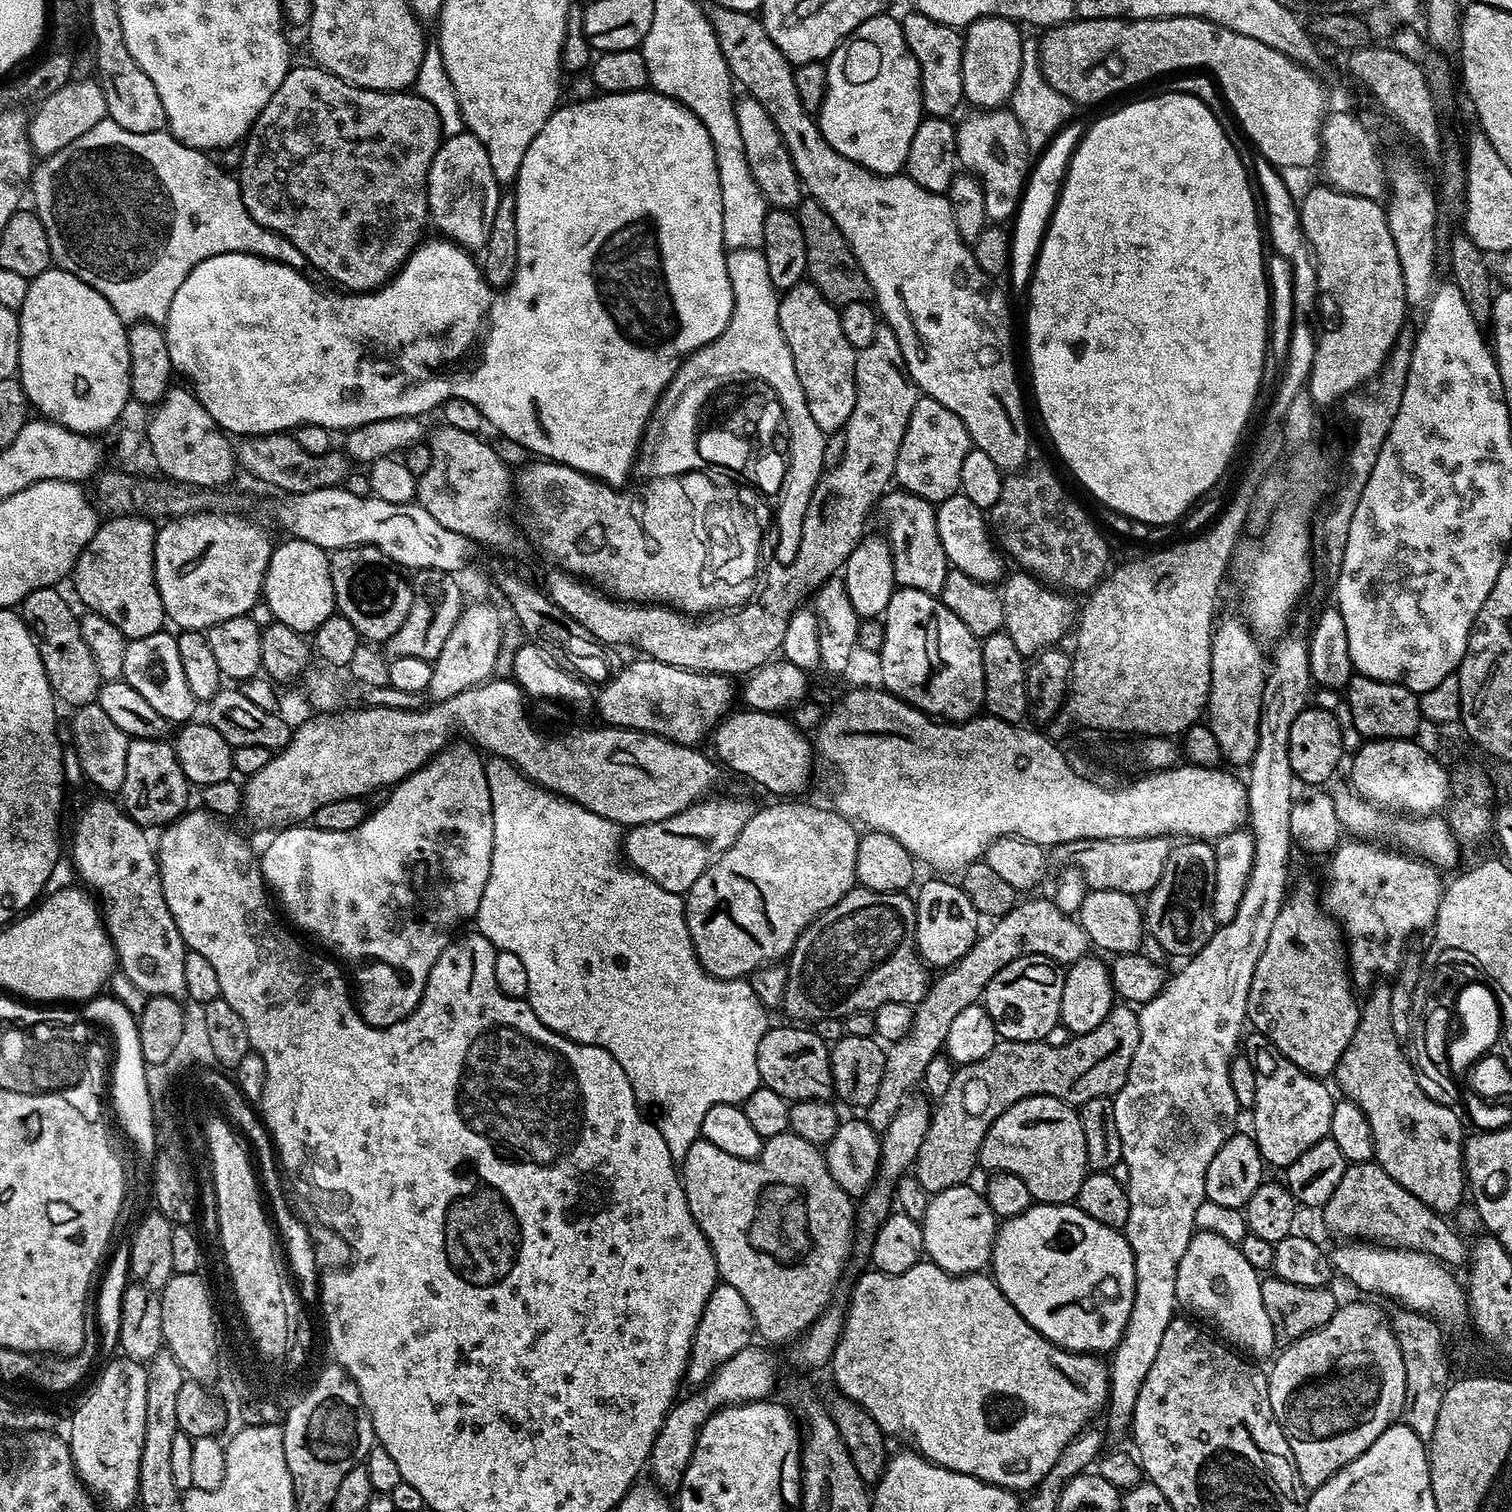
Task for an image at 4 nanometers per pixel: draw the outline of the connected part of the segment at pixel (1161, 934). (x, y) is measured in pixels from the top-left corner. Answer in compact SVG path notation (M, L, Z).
M1189 839L1177 843L1168 855L1162 878L1158 878L1151 892L1147 893L1143 905L1147 935L1156 939L1162 951L1191 958L1198 955L1215 934L1218 927L1212 909L1215 861L1214 847L1207 840Z

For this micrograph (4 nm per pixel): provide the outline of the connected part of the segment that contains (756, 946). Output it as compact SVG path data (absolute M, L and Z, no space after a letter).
M772 803L776 804L762 809L761 812L760 809L753 811L752 816L746 822L746 826L742 826L742 834L738 834L738 838L734 838L734 846L730 846L730 850L723 852L704 871L702 878L698 878L698 882L694 882L694 886L690 886L690 890L684 896L684 917L686 918L686 926L690 930L690 938L692 939L692 945L696 951L698 962L710 975L717 976L720 980L748 978L751 977L757 968L762 968L791 957L792 947L798 942L800 935L823 912L830 910L830 906L834 906L847 892L851 892L853 888L857 887L856 863L858 862L858 842L860 841L861 833L853 821L847 820L845 816L833 814L831 811L828 813L819 812L816 808L787 808L784 805L787 803Z

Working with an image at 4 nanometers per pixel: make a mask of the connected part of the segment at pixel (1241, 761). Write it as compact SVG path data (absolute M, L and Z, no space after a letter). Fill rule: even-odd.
M1221 619L1213 630L1211 688L1206 716L1211 733L1219 743L1221 757L1241 768L1251 763L1257 749L1258 722L1267 676L1266 656L1260 647L1255 633L1241 619Z

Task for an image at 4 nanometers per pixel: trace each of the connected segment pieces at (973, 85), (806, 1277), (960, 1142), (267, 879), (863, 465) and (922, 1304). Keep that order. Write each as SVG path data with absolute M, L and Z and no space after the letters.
M1001 16L978 18L963 29L962 90L964 100L972 103L973 109L1003 108L1011 101L1022 69L1022 44L1025 37L1020 31L1022 28L1017 21Z
M789 1130L767 1137L757 1159L743 1160L725 1154L701 1138L686 1150L686 1158L678 1171L684 1181L690 1214L694 1214L694 1222L698 1222L710 1242L716 1275L746 1298L755 1335L760 1335L768 1346L795 1341L833 1303L832 1291L844 1272L844 1263L852 1248L854 1252L852 1228L854 1232L858 1212L853 1197L834 1182L823 1151Z
M1113 1006L1108 1017L1098 1026L1094 1026L1094 1030L1081 1036L1073 1035L1068 1038L1072 1040L1066 1041L1065 1044L1052 1045L1052 1042L1042 1040L1030 1042L1000 1040L994 1046L994 1050L986 1054L986 1058L978 1058L978 1062L959 1065L954 1074L954 1082L950 1082L946 1094L942 1094L942 1098L935 1101L926 1138L916 1152L914 1175L918 1182L929 1194L950 1190L959 1184L968 1184L972 1171L977 1171L982 1142L990 1126L1002 1114L1006 1114L1006 1110L1010 1110L1014 1102L1022 1102L1022 1098L1053 1096L1067 1104L1079 1106L1090 1102L1090 1098L1115 1097L1116 1092L1122 1090L1126 1082L1134 1050L1138 1050L1139 1037L1140 1018L1137 1009L1132 1006Z
M449 743L447 748L443 748L437 756L433 756L417 772L410 774L401 784L395 785L387 793L388 801L378 805L377 808L373 807L367 819L354 830L335 832L334 830L322 830L315 826L289 826L279 829L273 835L276 837L265 846L260 856L260 869L264 875L264 882L274 893L278 904L278 899L280 899L279 907L281 909L284 907L288 911L287 919L305 937L313 936L321 944L319 947L325 953L331 954L347 969L354 981L354 992L358 997L360 1017L375 1028L394 1026L398 1021L408 1017L418 1006L434 962L438 962L438 956L442 954L442 950L446 950L446 946L452 943L458 932L456 927L466 923L467 920L469 923L475 917L478 902L482 902L486 890L486 878L490 878L490 862L494 846L494 814L492 813L490 786L486 782L486 770L484 769L486 760L471 743L456 743Z
M887 326L877 327L874 342L859 349L856 354L856 401L854 410L842 429L845 434L845 453L837 465L827 469L820 477L818 486L814 486L810 506L806 509L806 522L802 525L802 542L798 542L798 554L794 562L789 564L771 566L772 568L768 569L765 567L762 576L768 581L761 588L759 585L758 591L747 604L741 604L739 608L725 611L723 614L708 614L703 618L697 618L692 614L677 612L676 609L663 604L637 604L617 600L607 594L601 594L593 585L570 576L563 570L552 570L549 574L546 595L563 610L565 617L577 629L583 630L605 646L629 644L632 648L641 648L644 651L641 653L647 659L666 662L666 666L678 666L691 672L713 672L719 676L740 678L756 671L780 652L782 638L786 638L786 626L790 626L790 618L796 609L807 601L804 599L807 596L809 599L813 590L833 579L843 569L846 558L854 554L854 546L858 546L858 542L864 539L868 515L874 512L884 493L889 491L893 483L898 450L908 429L910 414L914 414L917 399L918 389L915 382L908 377L908 367L902 358L902 346L898 346L894 330Z
M931 1262L915 1264L910 1266L910 1270L893 1276L875 1270L867 1271L857 1278L856 1285L852 1288L852 1297L846 1303L844 1329L832 1355L830 1369L832 1368L832 1380L837 1384L833 1385L840 1395L850 1398L867 1410L870 1418L878 1422L885 1437L901 1436L912 1443L909 1445L916 1452L938 1466L949 1468L958 1474L970 1474L987 1484L1024 1494L1040 1484L1046 1474L1050 1474L1050 1466L1058 1462L1058 1454L1062 1454L1069 1442L1093 1423L1092 1415L1107 1405L1109 1365L1105 1361L1103 1364L1099 1355L1068 1352L1038 1334L1038 1330L1034 1330L1034 1326L1030 1326L1030 1322L1026 1322L1026 1318L1022 1318L1022 1314L1014 1310L1014 1306L1006 1298L1006 1294L1002 1294L991 1275L972 1272L968 1276L955 1276Z

